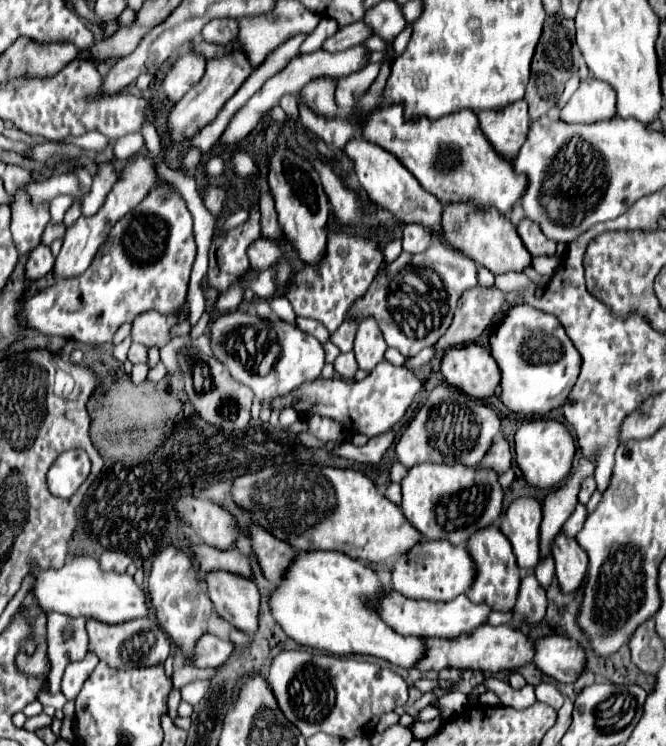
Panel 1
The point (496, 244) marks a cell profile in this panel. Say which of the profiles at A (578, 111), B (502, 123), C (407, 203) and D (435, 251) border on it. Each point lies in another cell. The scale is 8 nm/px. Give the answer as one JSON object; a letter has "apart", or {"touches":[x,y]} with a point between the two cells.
{"A":"apart","B":"apart","C":{"touches":[441,223]},"D":{"touches":[461,252]}}

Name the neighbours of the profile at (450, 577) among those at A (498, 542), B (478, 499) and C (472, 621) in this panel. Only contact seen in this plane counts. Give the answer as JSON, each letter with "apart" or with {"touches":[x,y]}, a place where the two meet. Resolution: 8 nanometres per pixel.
{"A":{"touches":[473,566]},"B":{"touches":[445,540]},"C":{"touches":[425,599]}}

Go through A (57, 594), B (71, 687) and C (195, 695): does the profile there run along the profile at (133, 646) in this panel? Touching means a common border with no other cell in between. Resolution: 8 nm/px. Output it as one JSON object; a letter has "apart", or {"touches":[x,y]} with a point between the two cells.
{"A":{"touches":[116,623]},"B":{"touches":[95,655]},"C":"apart"}

